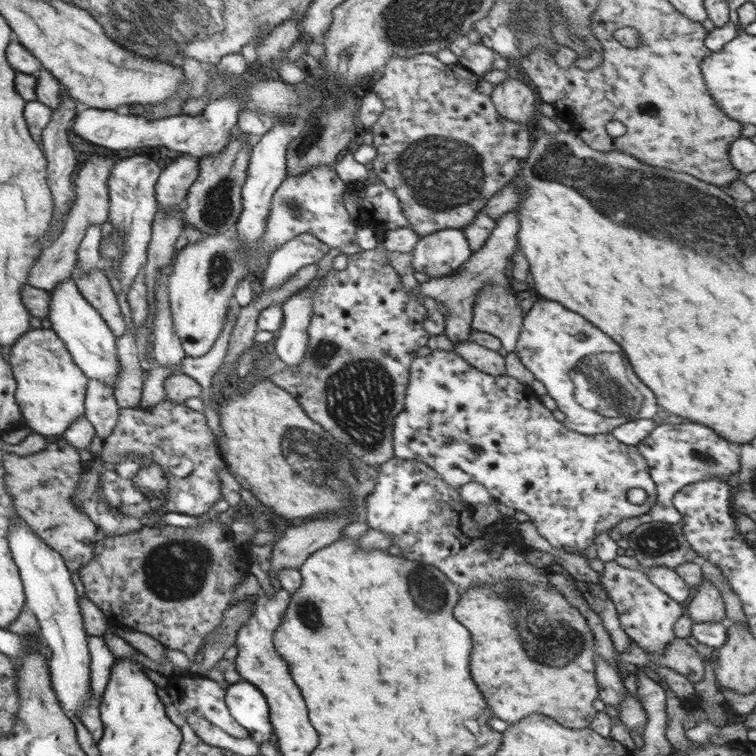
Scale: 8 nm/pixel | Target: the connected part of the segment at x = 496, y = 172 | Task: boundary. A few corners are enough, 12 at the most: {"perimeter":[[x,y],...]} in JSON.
{"perimeter":[[432,53],[371,85],[372,171],[421,238],[516,178],[528,126]]}

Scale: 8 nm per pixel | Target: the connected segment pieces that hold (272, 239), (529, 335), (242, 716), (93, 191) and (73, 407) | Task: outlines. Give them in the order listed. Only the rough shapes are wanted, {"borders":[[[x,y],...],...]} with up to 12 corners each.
{"borders":[[[334,166],[286,176],[259,256],[300,234],[360,253]],[[547,299],[514,352],[590,436],[657,418],[624,350]],[[244,680],[228,685],[229,714],[259,746],[275,743],[266,697]],[[112,157],[81,160],[60,237],[43,248],[29,285],[51,292],[71,279],[90,224],[109,216]],[[54,329],[10,348],[24,418],[60,436],[87,413],[90,380]]]}

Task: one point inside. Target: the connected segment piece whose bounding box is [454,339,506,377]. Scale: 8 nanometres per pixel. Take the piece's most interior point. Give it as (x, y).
(490, 362)

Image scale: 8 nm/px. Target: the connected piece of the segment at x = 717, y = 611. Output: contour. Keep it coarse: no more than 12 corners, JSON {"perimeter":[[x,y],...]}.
{"perimeter":[[703,578],[685,604],[695,623],[727,622],[718,587]]}

